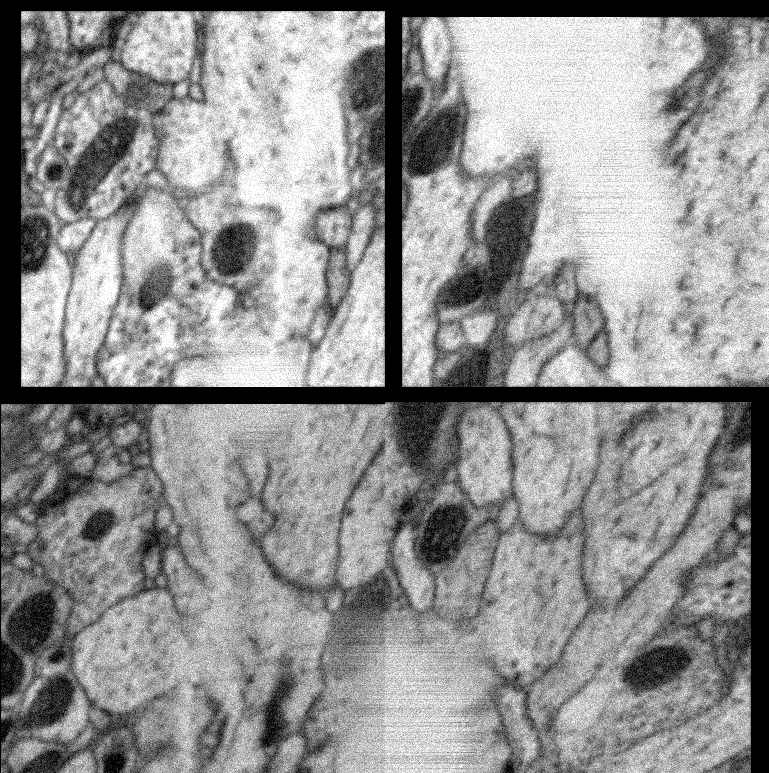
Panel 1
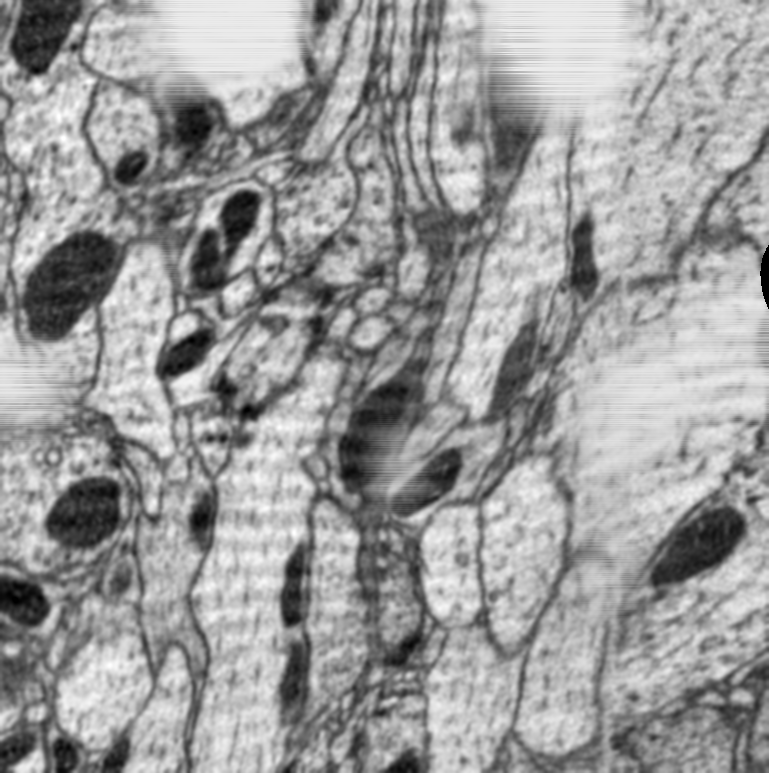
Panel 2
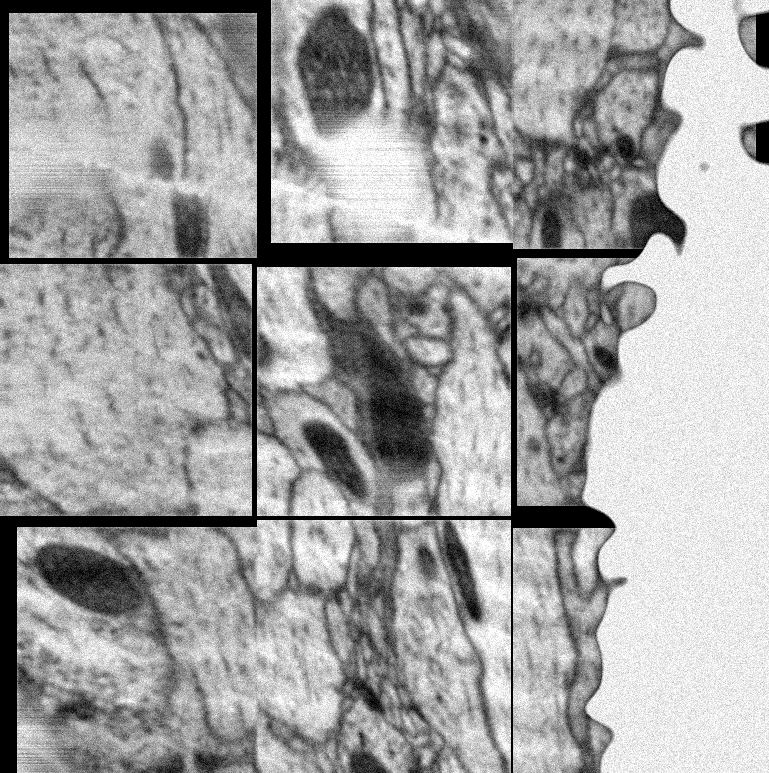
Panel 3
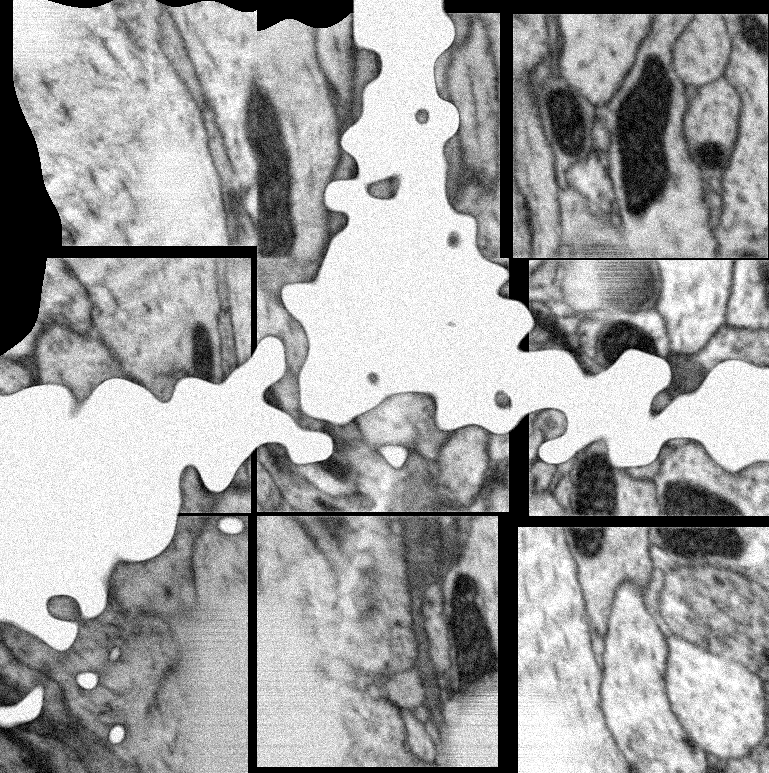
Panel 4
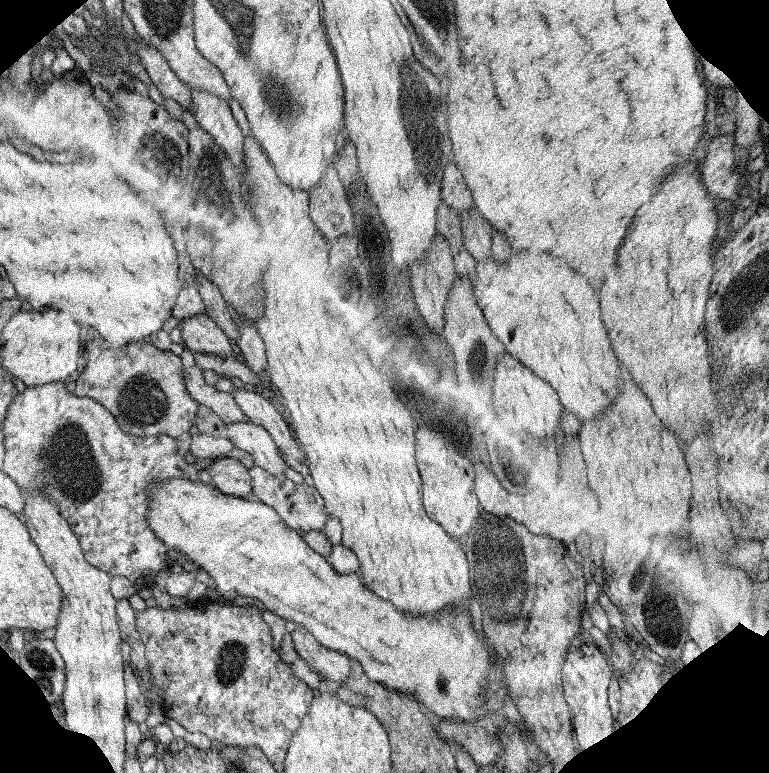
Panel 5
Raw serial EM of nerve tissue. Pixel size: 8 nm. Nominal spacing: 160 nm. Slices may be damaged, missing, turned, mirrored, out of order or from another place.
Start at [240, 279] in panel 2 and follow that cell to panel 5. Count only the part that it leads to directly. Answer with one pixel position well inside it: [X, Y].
[249, 439]

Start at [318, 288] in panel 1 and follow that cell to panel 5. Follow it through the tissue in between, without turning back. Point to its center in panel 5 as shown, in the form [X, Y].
[201, 335]

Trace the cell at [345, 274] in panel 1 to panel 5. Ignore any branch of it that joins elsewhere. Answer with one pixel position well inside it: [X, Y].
[212, 304]

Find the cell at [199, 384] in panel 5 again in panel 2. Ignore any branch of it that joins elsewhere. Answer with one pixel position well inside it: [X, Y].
[230, 229]

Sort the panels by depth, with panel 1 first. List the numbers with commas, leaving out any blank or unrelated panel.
1, 5, 3, 2, 4

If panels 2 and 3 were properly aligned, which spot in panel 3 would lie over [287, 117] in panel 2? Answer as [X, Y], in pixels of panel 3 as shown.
[526, 105]

